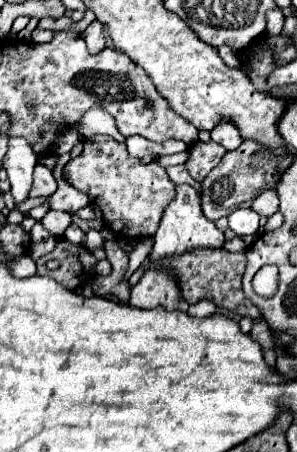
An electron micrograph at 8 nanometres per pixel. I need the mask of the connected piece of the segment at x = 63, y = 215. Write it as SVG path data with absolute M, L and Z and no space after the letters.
M49 210L43 218L41 218L41 224L45 230L49 230L53 236L61 236L65 232L65 228L71 224L71 218L67 212L55 212L55 210Z

